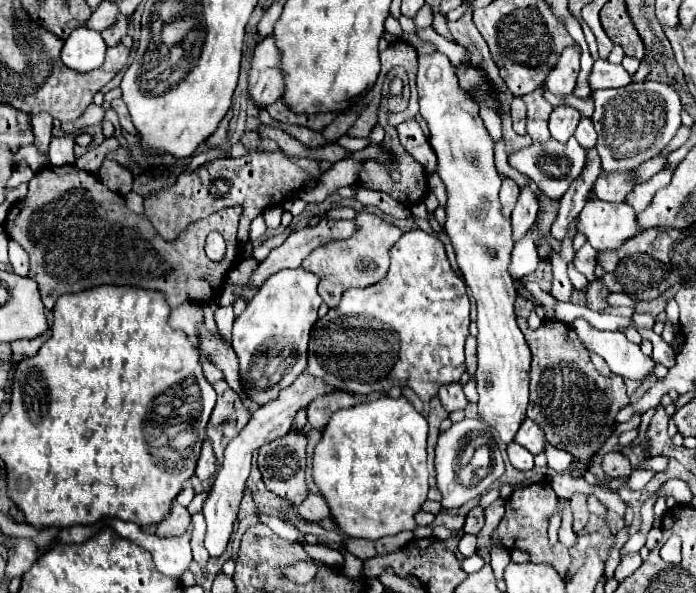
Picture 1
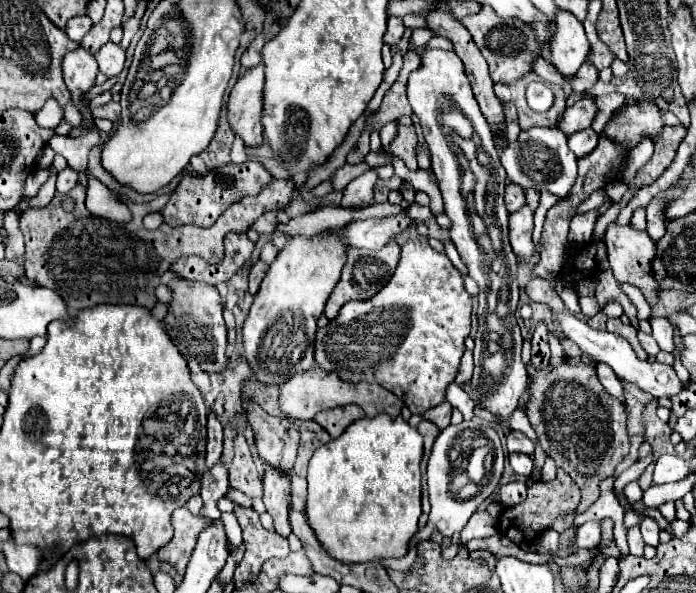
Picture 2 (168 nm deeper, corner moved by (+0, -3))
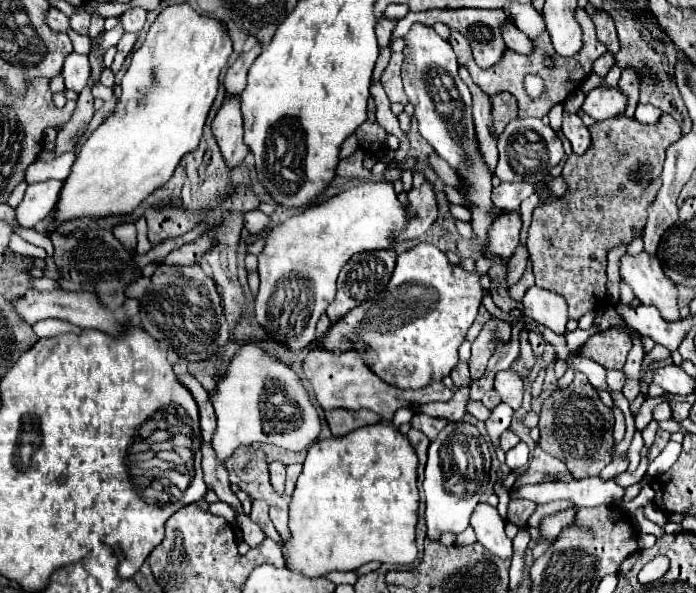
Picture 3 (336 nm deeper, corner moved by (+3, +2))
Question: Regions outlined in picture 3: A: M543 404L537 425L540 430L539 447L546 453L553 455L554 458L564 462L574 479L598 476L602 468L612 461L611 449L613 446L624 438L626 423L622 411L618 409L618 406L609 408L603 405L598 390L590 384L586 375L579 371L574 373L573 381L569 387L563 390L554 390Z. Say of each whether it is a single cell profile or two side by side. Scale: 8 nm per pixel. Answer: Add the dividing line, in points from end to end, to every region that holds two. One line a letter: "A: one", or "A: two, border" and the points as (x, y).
A: two, border (611, 408), (610, 410), (614, 418), (611, 432), (614, 444)

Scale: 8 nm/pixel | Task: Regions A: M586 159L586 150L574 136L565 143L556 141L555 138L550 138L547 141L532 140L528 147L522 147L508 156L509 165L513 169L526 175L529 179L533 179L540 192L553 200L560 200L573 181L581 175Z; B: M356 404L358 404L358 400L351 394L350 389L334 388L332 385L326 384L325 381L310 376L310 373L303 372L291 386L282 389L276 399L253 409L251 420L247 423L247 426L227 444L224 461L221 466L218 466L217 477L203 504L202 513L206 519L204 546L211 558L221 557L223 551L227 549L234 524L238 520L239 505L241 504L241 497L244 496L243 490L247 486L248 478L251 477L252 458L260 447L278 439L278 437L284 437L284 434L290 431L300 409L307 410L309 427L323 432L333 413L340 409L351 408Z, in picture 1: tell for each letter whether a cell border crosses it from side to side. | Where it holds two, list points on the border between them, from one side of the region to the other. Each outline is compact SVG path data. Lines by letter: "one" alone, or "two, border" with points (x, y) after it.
A: one
B: two, border (350, 393), (336, 391), (323, 394), (318, 396), (307, 409)

